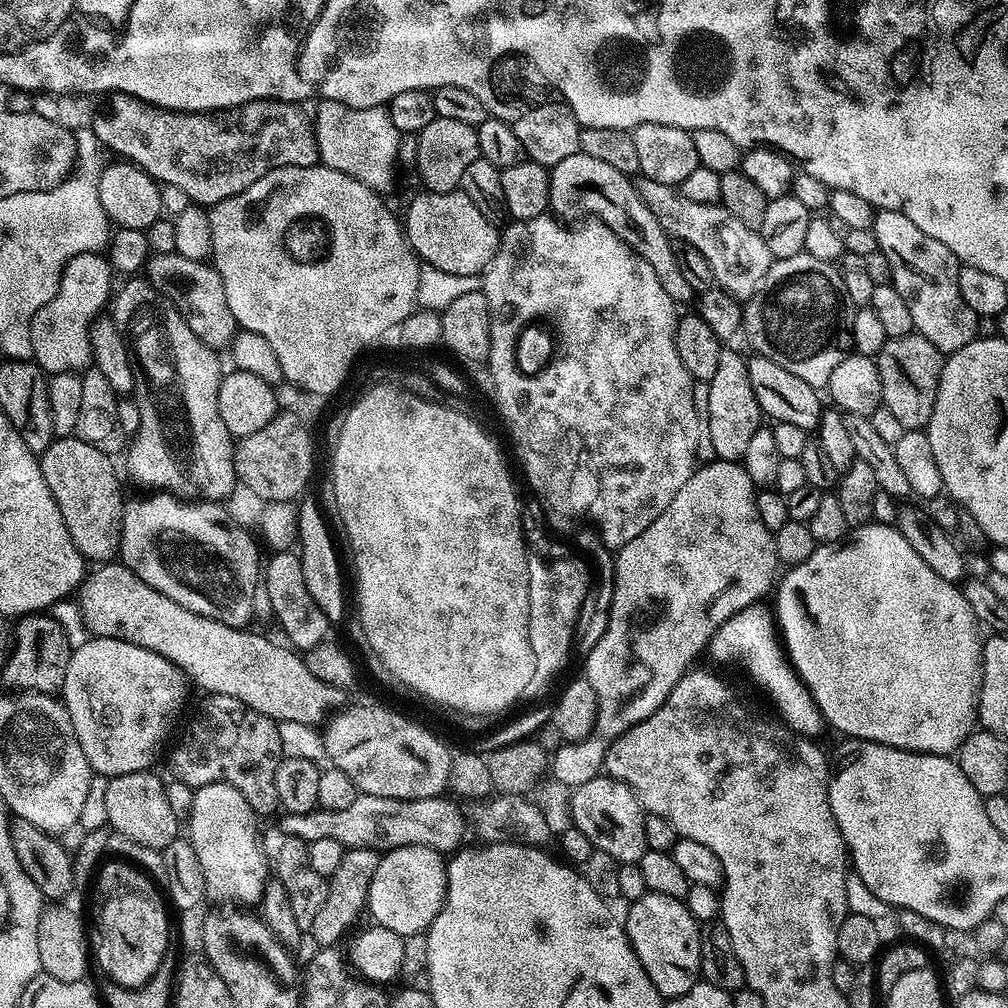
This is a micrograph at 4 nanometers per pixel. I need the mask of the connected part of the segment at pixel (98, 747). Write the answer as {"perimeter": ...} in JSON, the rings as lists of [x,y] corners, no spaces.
{"perimeter":[[[97,636],[88,638],[81,648],[73,647],[72,657],[66,666],[62,699],[70,714],[78,746],[82,746],[82,754],[86,754],[86,762],[93,773],[111,778],[149,771],[164,744],[163,732],[172,728],[166,719],[174,719],[188,700],[188,684],[189,677],[177,664],[162,658],[162,654],[154,654],[154,650],[134,646],[125,640]]]}

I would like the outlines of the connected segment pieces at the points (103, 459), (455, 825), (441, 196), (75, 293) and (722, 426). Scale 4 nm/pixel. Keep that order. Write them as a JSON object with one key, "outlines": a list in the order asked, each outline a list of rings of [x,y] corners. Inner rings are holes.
{"outlines":[[[[71,435],[53,439],[51,446],[39,453],[38,459],[46,486],[50,486],[50,494],[62,514],[62,522],[66,522],[66,530],[85,561],[115,561],[120,551],[126,496],[120,493],[113,457]]],[[[359,794],[354,802],[343,810],[326,810],[316,807],[306,814],[288,814],[280,828],[285,837],[297,836],[303,840],[318,838],[338,838],[344,849],[374,848],[391,850],[402,846],[426,846],[441,854],[452,854],[465,843],[464,835],[469,835],[470,820],[455,804],[455,799],[447,800],[441,794],[417,800],[399,800]]],[[[462,191],[421,193],[409,202],[408,213],[402,216],[404,234],[413,252],[427,267],[446,270],[446,274],[481,275],[500,245],[497,225],[491,224]]],[[[100,252],[78,254],[66,262],[54,298],[50,298],[50,302],[46,302],[30,322],[31,359],[41,372],[54,376],[63,372],[80,374],[92,364],[90,326],[109,307],[112,279],[112,265],[107,255]]],[[[732,346],[721,347],[718,354],[718,367],[714,378],[706,381],[708,388],[708,416],[706,412],[706,440],[714,450],[717,460],[743,461],[750,438],[754,430],[762,427],[762,413],[758,406],[758,398],[754,398],[754,386],[750,386],[750,374],[748,373],[748,361],[742,355],[739,356]]]]}

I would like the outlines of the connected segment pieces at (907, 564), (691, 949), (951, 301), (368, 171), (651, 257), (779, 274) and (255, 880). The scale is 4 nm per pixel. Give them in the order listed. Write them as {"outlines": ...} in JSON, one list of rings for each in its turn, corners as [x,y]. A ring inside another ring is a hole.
{"outlines":[[[[869,522],[849,531],[844,539],[833,544],[817,544],[814,554],[801,564],[793,564],[788,572],[779,577],[774,588],[774,615],[778,635],[783,643],[788,661],[804,685],[810,690],[818,710],[824,715],[824,723],[829,729],[837,728],[844,738],[869,740],[886,746],[901,748],[907,752],[927,752],[929,756],[948,756],[955,753],[968,733],[973,731],[976,719],[976,704],[980,700],[980,671],[982,662],[981,629],[970,602],[966,602],[963,591],[957,585],[946,582],[918,558],[914,546],[906,542],[899,527]]],[[[646,893],[642,898],[631,901],[628,907],[628,920],[623,921],[628,941],[638,954],[638,962],[646,970],[650,982],[659,990],[661,997],[671,998],[686,994],[701,979],[700,975],[700,924],[690,914],[683,900],[675,900],[666,894]]],[[[880,210],[873,215],[872,233],[876,239],[876,247],[886,258],[890,266],[892,275],[890,283],[896,287],[898,294],[902,294],[902,299],[910,309],[910,318],[914,318],[915,335],[926,338],[930,346],[934,346],[941,354],[951,354],[962,350],[971,340],[977,339],[976,317],[974,310],[962,302],[962,292],[958,290],[958,274],[962,267],[959,260],[948,247],[942,246],[942,242],[937,242],[935,238],[930,238],[930,234],[925,234],[923,230],[918,230],[906,214],[898,214],[894,210]]],[[[321,100],[315,107],[314,127],[320,164],[346,174],[378,193],[387,193],[398,169],[396,156],[402,137],[401,132],[390,122],[387,107],[351,108],[333,100]]],[[[582,151],[570,154],[570,158],[562,158],[562,162],[558,162],[550,170],[548,207],[560,218],[564,218],[568,208],[572,212],[589,212],[589,217],[614,230],[614,234],[618,234],[622,242],[629,244],[650,264],[650,270],[654,270],[654,274],[658,274],[658,282],[662,282],[662,290],[666,290],[666,294],[670,294],[670,298],[676,301],[677,305],[684,306],[688,299],[693,299],[690,282],[686,282],[682,270],[678,270],[673,241],[668,233],[662,230],[658,218],[654,218],[651,210],[644,205],[633,181],[614,170],[614,166],[601,162],[599,158],[590,158],[590,154]]],[[[805,251],[794,258],[773,260],[760,289],[742,308],[743,327],[760,328],[759,355],[778,362],[782,370],[790,370],[817,390],[827,385],[834,366],[853,351],[853,309],[844,294],[841,269],[836,267],[835,263],[810,258]]],[[[207,784],[194,791],[194,810],[192,815],[186,821],[186,832],[190,837],[194,850],[198,854],[198,862],[202,862],[202,874],[206,874],[206,886],[208,887],[207,895],[212,896],[216,900],[229,900],[229,905],[232,906],[256,906],[259,905],[260,900],[264,897],[264,888],[270,879],[270,860],[264,857],[264,848],[259,844],[260,836],[256,833],[256,820],[258,820],[257,813],[252,811],[250,802],[246,802],[246,798],[242,798],[242,794],[234,786],[229,784]]]]}

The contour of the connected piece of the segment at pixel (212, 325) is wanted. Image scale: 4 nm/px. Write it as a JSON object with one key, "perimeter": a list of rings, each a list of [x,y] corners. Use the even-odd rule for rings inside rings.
{"perimeter":[[[175,251],[170,254],[149,255],[142,272],[148,284],[175,306],[186,326],[190,326],[190,330],[198,334],[207,348],[221,350],[220,348],[227,349],[231,345],[238,325],[234,314],[230,314],[230,302],[226,302],[221,276],[211,263],[182,258]]]}

